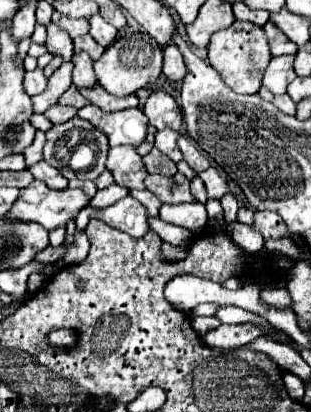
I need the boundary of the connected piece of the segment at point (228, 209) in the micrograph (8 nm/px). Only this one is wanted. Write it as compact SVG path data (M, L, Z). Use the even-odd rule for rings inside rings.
M228 192L224 198L220 198L220 204L224 208L224 218L226 222L234 222L236 220L236 210L238 210L238 202L234 198L232 192Z

